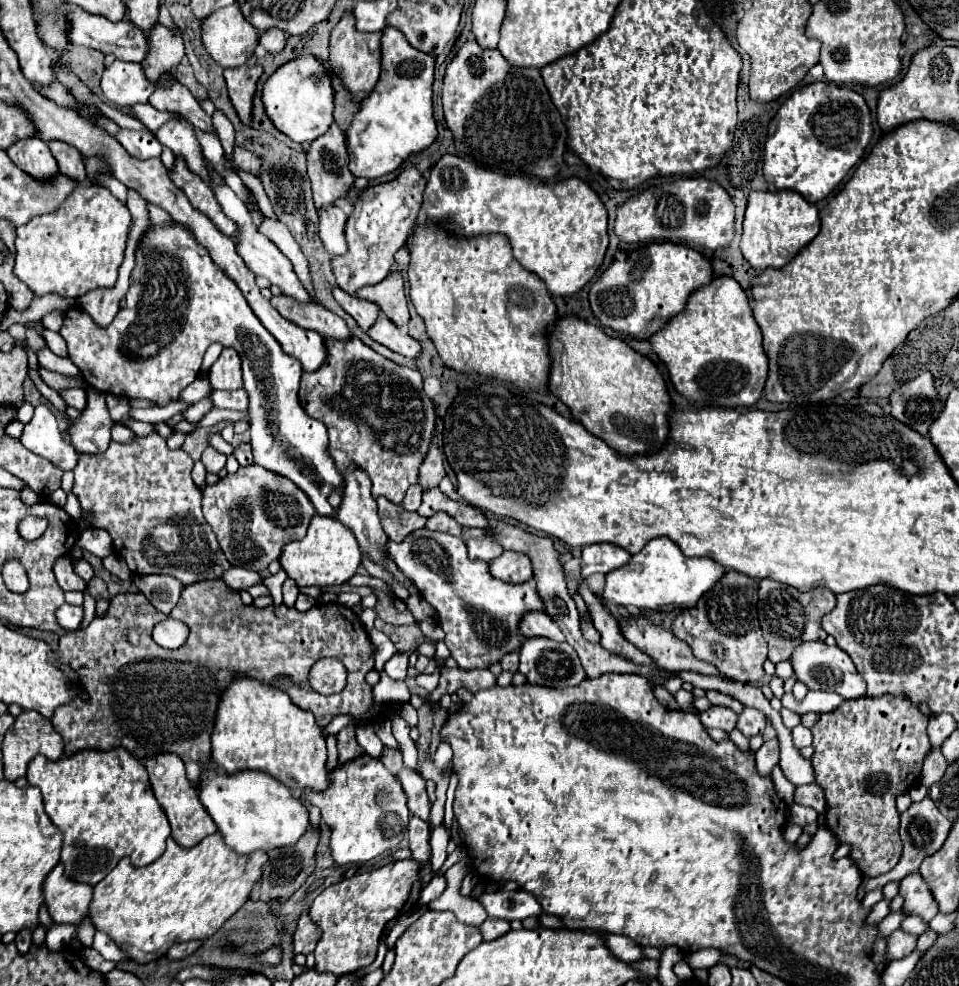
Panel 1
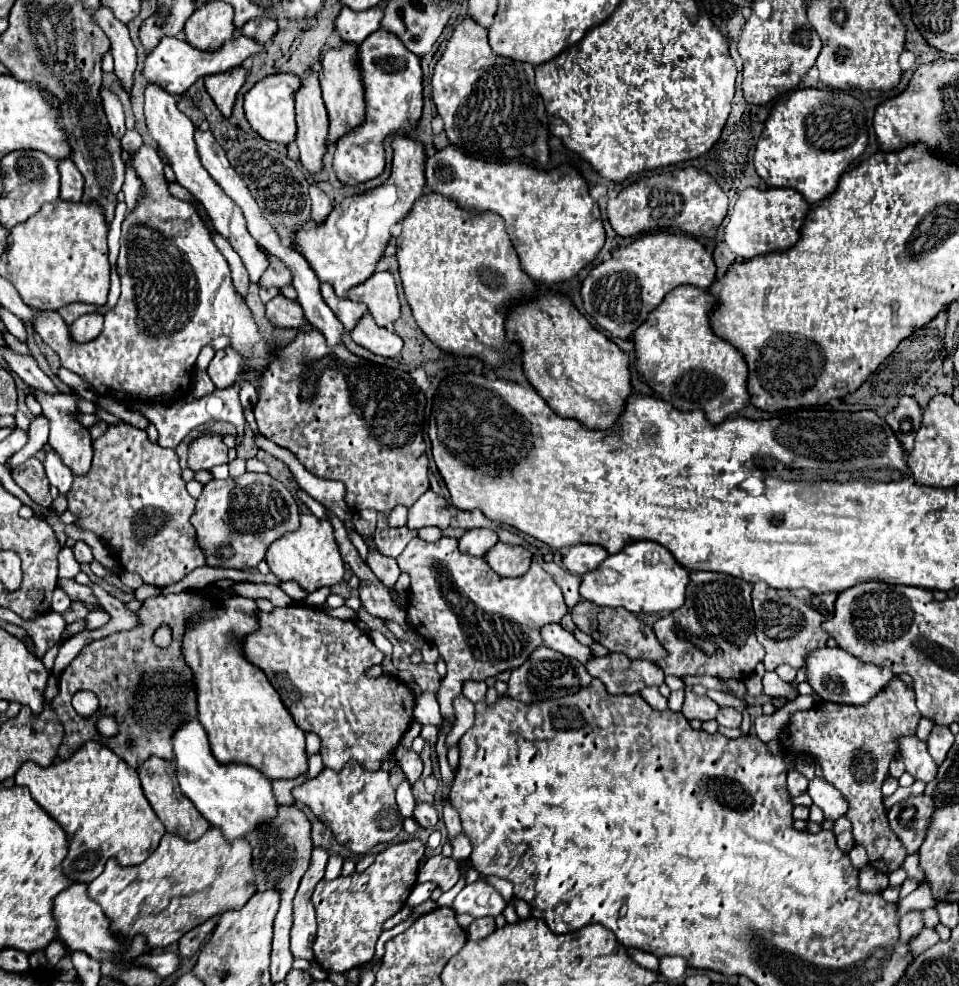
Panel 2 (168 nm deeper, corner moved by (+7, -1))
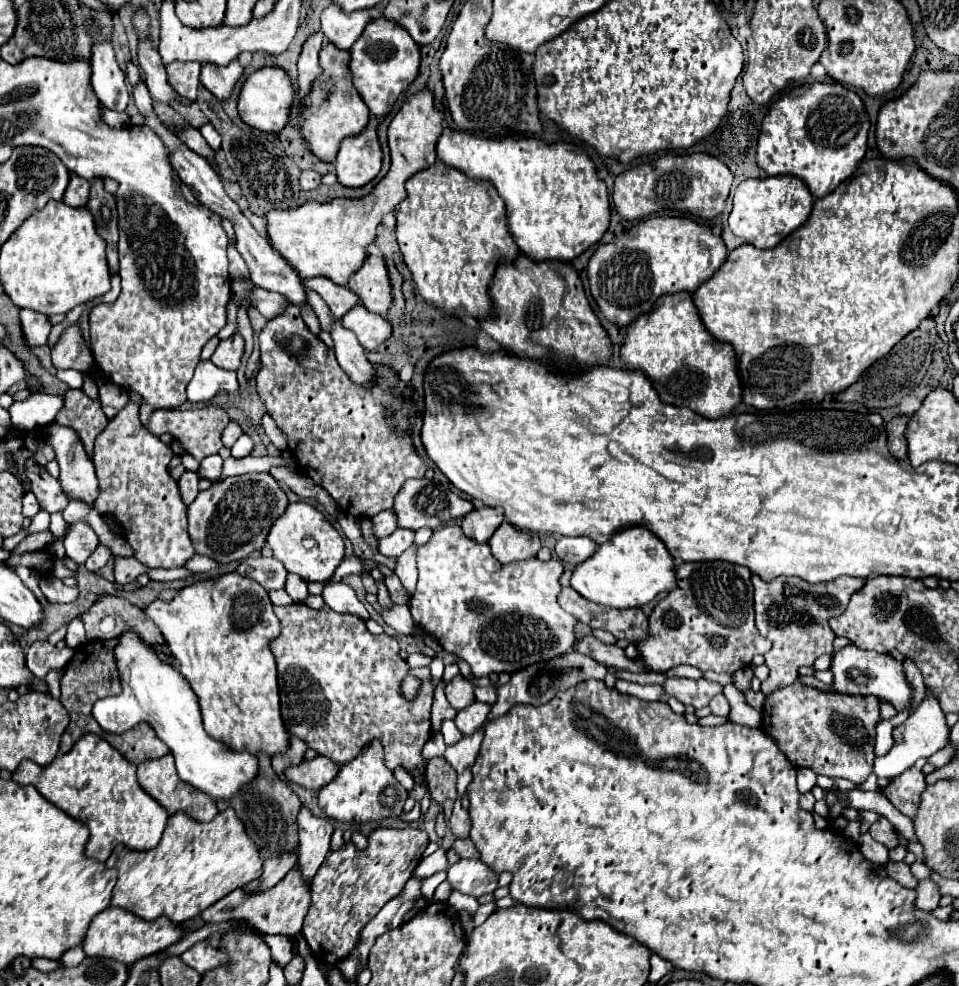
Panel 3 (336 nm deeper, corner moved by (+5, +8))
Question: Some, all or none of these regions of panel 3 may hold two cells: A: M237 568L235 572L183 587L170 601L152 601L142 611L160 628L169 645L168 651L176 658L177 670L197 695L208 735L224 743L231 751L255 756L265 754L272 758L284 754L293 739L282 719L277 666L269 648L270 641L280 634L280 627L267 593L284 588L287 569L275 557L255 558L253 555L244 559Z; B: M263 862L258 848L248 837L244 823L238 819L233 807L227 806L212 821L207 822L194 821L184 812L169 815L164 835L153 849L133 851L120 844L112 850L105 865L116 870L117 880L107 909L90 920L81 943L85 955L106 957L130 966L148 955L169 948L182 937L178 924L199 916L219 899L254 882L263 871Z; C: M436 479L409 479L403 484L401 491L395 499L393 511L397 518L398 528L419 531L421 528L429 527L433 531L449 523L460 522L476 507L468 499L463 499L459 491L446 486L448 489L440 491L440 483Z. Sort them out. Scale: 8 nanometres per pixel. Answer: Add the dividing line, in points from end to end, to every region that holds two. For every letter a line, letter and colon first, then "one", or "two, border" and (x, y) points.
A: two, border (234, 572), (252, 578), (266, 592)
B: two, border (109, 906), (125, 908), (146, 920), (165, 916), (177, 925)
C: one

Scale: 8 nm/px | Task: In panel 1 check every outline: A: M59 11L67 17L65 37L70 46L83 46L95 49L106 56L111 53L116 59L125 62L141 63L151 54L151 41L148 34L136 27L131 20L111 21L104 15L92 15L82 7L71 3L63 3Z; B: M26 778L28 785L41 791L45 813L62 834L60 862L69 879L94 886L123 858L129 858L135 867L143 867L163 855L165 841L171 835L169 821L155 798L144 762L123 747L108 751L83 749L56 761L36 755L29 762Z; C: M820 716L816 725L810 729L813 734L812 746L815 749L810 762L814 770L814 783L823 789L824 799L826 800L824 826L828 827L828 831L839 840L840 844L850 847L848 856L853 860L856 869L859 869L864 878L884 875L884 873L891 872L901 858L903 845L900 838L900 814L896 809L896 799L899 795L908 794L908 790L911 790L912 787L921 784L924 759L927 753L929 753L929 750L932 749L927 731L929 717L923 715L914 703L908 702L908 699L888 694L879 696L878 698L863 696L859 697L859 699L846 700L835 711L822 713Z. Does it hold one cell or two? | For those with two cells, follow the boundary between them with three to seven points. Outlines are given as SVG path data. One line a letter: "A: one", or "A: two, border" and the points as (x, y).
A: one
B: one
C: one

